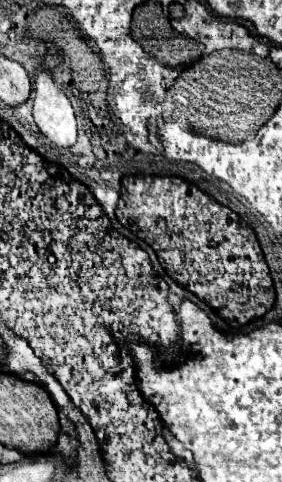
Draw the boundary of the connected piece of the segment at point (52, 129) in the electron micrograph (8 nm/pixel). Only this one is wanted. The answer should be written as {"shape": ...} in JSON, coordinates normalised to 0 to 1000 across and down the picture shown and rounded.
{"shape":[[[128,143],[121,189],[121,251],[142,276],[206,305],[270,297],[270,243],[248,205],[191,172],[170,143]]]}

